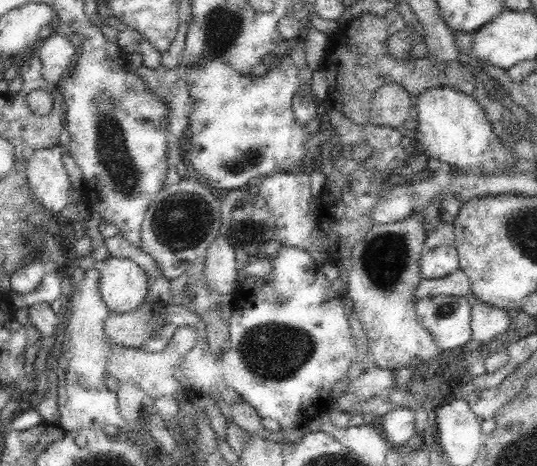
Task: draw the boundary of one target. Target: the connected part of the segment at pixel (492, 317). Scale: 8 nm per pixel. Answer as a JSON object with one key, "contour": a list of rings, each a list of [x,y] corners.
{"contour":[[[477,301],[471,308],[472,339],[483,346],[491,341],[499,342],[499,337],[506,333],[511,321],[512,315],[508,315],[505,309]]]}

